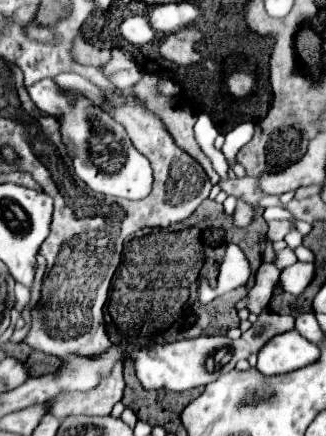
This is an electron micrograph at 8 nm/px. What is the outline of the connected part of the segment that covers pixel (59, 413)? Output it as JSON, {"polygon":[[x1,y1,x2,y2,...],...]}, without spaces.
{"polygon":[[115,366,113,374,91,392,59,394,55,400,51,400,51,414,55,414,59,420,69,414,107,416,111,414,111,408,121,400,123,388,125,388,123,366]]}

